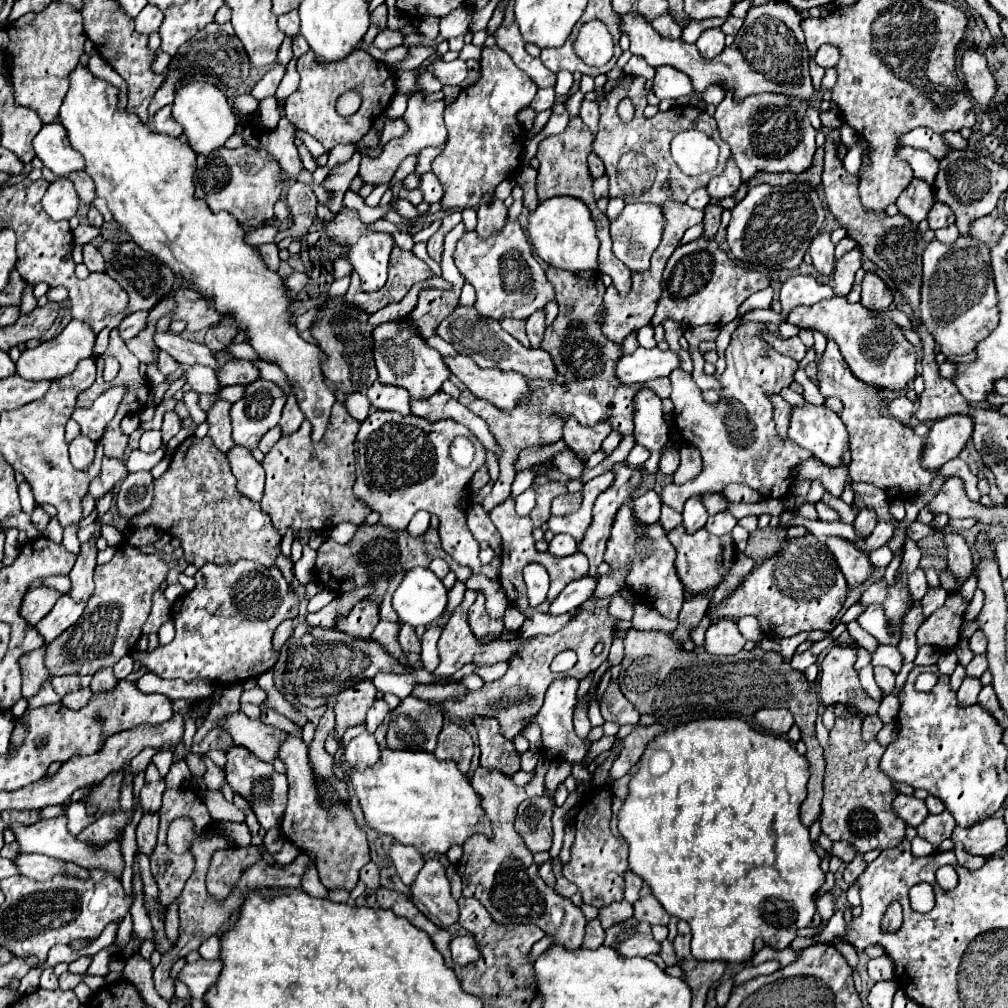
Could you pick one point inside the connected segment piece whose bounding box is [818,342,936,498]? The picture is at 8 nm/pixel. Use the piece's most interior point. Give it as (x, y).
(885, 453)

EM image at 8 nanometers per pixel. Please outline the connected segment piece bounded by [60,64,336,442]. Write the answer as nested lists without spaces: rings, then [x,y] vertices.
[[[78,64],[70,72],[68,80],[70,90],[60,106],[60,122],[68,132],[72,148],[76,148],[84,156],[86,172],[96,184],[96,194],[104,196],[108,208],[114,214],[114,220],[122,228],[126,228],[126,232],[140,248],[158,256],[160,262],[172,268],[174,272],[180,272],[184,278],[190,278],[194,282],[194,288],[200,290],[204,298],[214,302],[214,308],[228,314],[232,322],[238,322],[238,326],[246,330],[248,342],[260,358],[264,358],[266,362],[276,362],[282,368],[282,372],[288,376],[288,382],[292,384],[292,394],[296,396],[300,410],[314,428],[312,440],[321,440],[328,427],[330,408],[336,402],[334,392],[326,386],[320,370],[320,362],[326,356],[318,346],[308,344],[298,336],[298,330],[292,324],[292,314],[288,312],[290,300],[286,298],[282,278],[264,266],[254,246],[244,244],[244,230],[240,228],[240,224],[236,224],[234,216],[228,216],[228,212],[214,214],[204,200],[194,196],[196,152],[184,138],[152,132],[146,124],[140,122],[134,112],[120,108],[118,88],[108,84],[106,80],[96,78],[86,66]]]

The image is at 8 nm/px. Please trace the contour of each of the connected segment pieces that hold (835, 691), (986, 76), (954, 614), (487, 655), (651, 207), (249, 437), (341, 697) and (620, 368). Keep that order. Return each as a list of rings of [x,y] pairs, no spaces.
[[[832,646],[820,664],[820,700],[826,706],[854,704],[862,714],[876,714],[880,702],[870,698],[860,686],[854,662],[854,648]]]
[[[966,50],[962,56],[962,72],[966,76],[970,96],[980,104],[984,112],[988,112],[990,102],[996,94],[996,80],[986,66],[984,54],[980,54],[978,50]]]
[[[950,592],[944,606],[928,616],[916,632],[918,646],[936,646],[936,648],[954,648],[960,640],[962,616],[968,602],[960,592]]]
[[[466,590],[464,600],[456,606],[456,610],[450,614],[446,626],[442,628],[442,636],[440,636],[440,640],[438,640],[440,664],[438,664],[438,668],[434,670],[434,676],[436,676],[436,678],[448,678],[448,676],[452,676],[458,668],[462,668],[464,664],[470,664],[470,662],[480,664],[480,666],[482,666],[482,664],[504,662],[504,660],[508,660],[510,654],[522,644],[522,640],[526,640],[524,636],[516,636],[516,638],[510,640],[510,642],[496,640],[496,642],[490,644],[490,646],[478,644],[478,640],[474,638],[474,634],[472,634],[472,630],[470,630],[470,626],[468,626],[468,620],[466,620],[466,612],[468,612],[468,608],[474,604],[474,600],[476,600],[476,592],[474,592],[474,590]]]
[[[626,204],[618,218],[610,222],[610,234],[614,242],[614,254],[618,260],[622,260],[632,272],[644,272],[648,270],[650,256],[660,244],[662,230],[664,230],[664,214],[660,206],[656,204]]]
[[[260,378],[248,384],[244,398],[230,410],[234,442],[248,450],[258,448],[260,438],[278,424],[284,402],[286,394],[274,382]]]
[[[362,680],[334,698],[336,740],[346,732],[346,728],[362,724],[366,720],[366,712],[374,704],[374,696],[376,696],[376,688],[372,680]]]
[[[638,348],[634,354],[622,356],[622,360],[616,366],[616,376],[624,384],[648,382],[654,378],[670,376],[670,372],[676,370],[680,362],[680,356],[672,350],[662,352],[660,348]]]

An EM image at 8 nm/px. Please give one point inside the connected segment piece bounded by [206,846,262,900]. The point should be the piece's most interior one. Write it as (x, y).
(226, 865)

